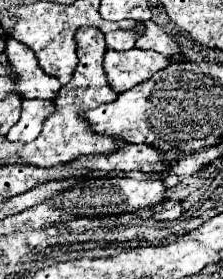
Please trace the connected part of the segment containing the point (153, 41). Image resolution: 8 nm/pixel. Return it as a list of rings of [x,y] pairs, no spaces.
[[[147,21],[147,33],[137,41],[139,49],[151,49],[157,53],[163,53],[165,57],[173,57],[179,55],[179,43],[175,43],[163,29],[159,29],[153,21]]]

